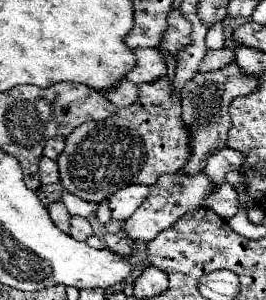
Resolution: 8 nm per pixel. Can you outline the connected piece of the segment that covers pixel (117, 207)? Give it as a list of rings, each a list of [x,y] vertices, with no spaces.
[[[129,185],[125,189],[119,189],[117,193],[113,193],[113,197],[109,197],[111,217],[119,221],[129,219],[135,213],[135,209],[145,201],[147,195],[149,195],[147,185]]]

